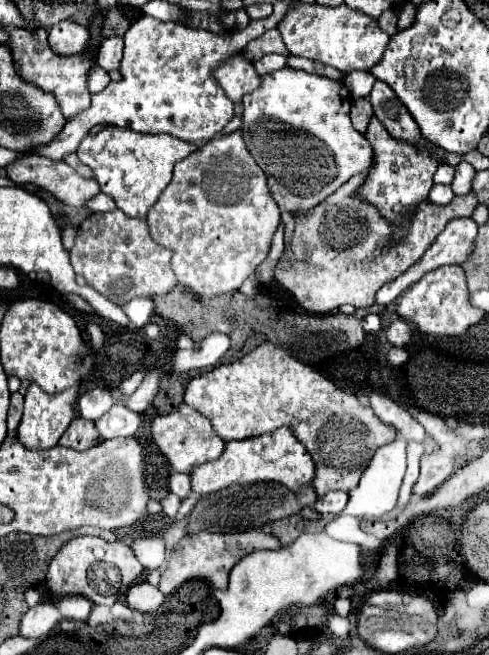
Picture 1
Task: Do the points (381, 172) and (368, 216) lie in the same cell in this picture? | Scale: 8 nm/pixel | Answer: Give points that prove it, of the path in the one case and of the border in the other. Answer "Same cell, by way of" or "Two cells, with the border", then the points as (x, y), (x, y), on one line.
Two cells, with the border (366, 173), (366, 178), (357, 190), (356, 197), (379, 211), (379, 214), (390, 224), (390, 229), (392, 229), (388, 241), (391, 244), (398, 243)

